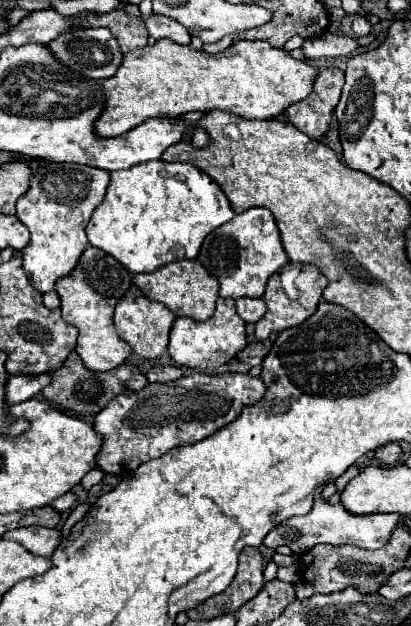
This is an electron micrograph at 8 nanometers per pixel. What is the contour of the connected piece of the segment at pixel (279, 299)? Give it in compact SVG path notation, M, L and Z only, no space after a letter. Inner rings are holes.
M306 266L306 268L302 268L302 284L298 284L300 296L298 296L298 300L290 300L290 298L286 296L286 292L282 290L280 272L272 274L270 280L268 280L266 292L264 292L264 302L266 302L266 306L268 306L268 310L266 310L266 314L256 322L256 332L254 332L256 338L258 338L258 340L266 340L272 332L282 332L282 330L286 330L286 328L298 326L298 324L302 324L304 320L308 320L308 318L316 312L316 306L318 306L318 302L320 302L320 298L322 298L322 290L324 290L326 286L328 286L326 276L320 274L316 266Z

